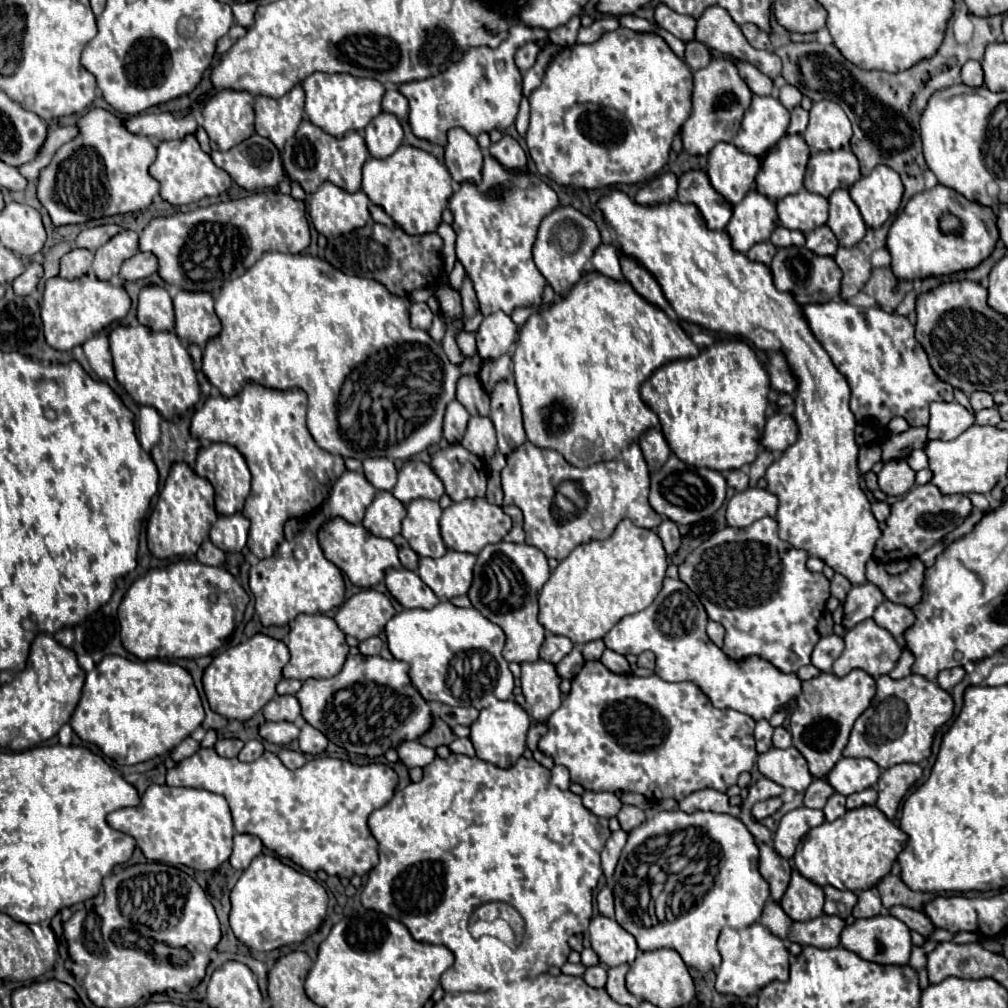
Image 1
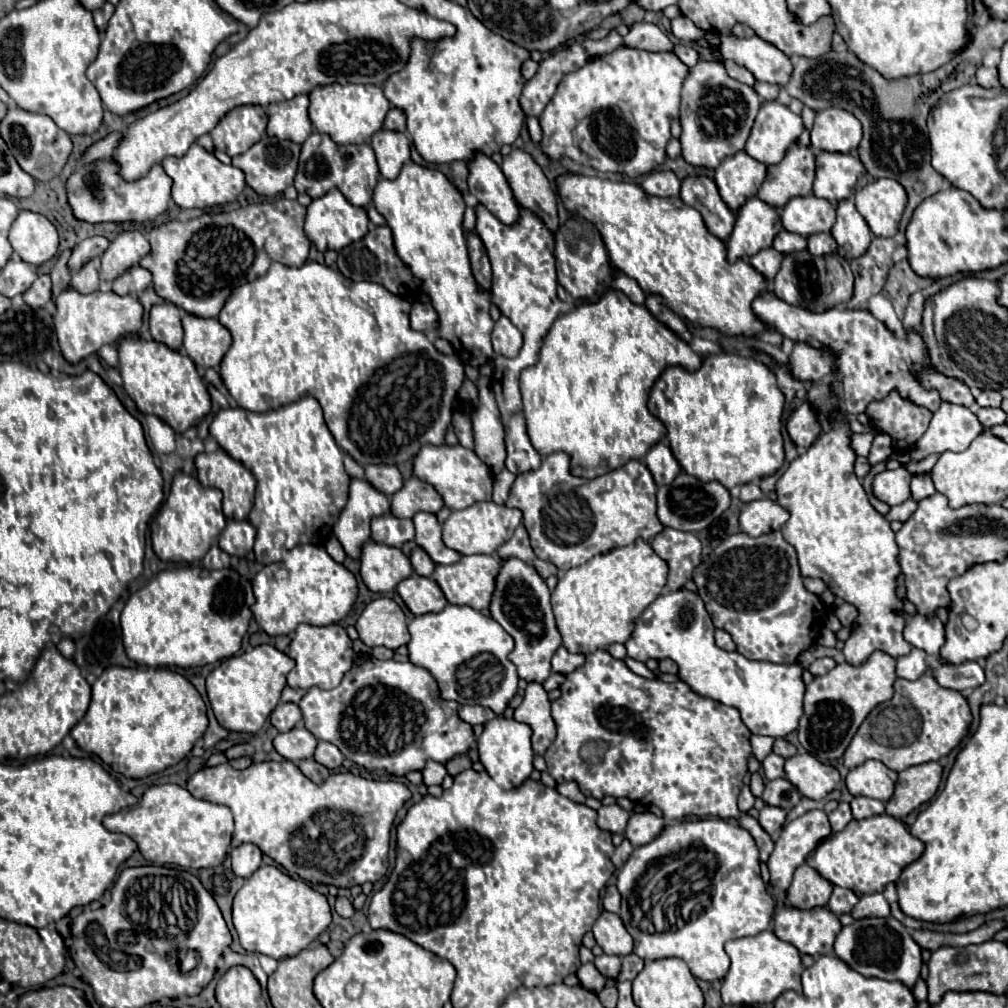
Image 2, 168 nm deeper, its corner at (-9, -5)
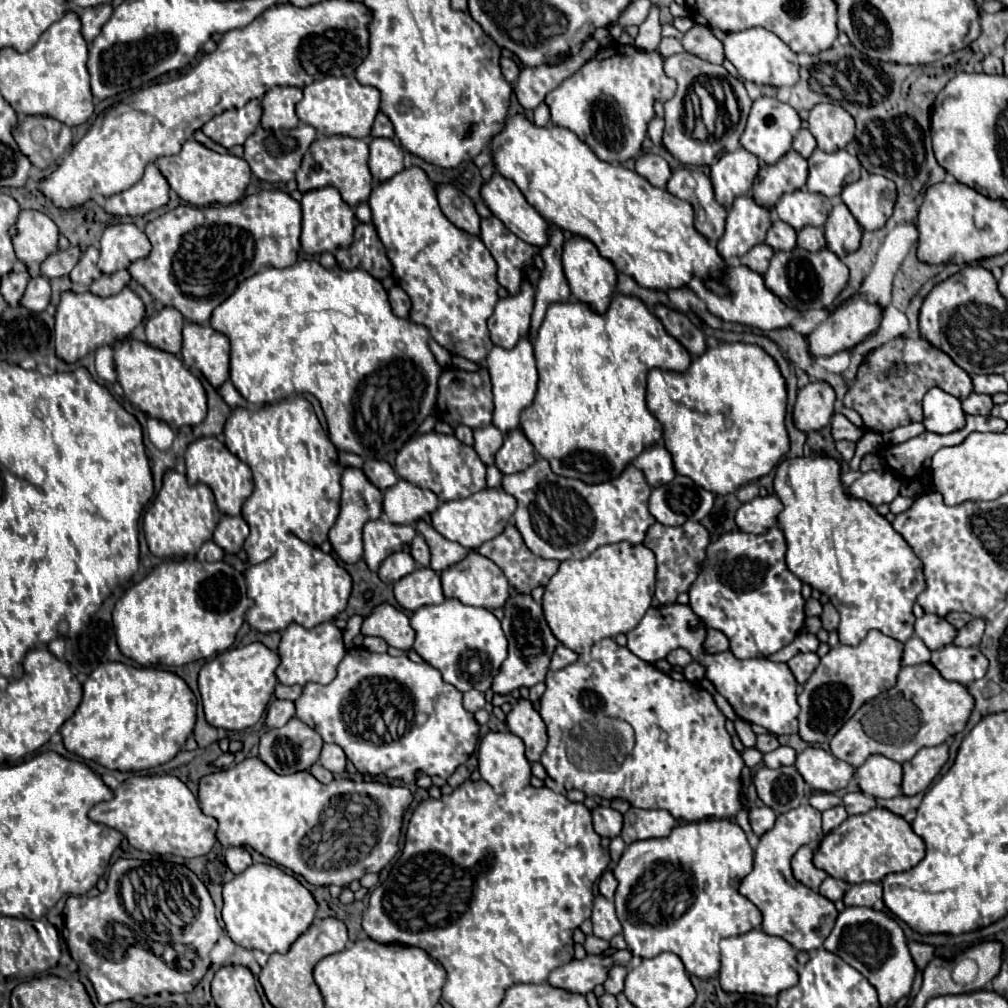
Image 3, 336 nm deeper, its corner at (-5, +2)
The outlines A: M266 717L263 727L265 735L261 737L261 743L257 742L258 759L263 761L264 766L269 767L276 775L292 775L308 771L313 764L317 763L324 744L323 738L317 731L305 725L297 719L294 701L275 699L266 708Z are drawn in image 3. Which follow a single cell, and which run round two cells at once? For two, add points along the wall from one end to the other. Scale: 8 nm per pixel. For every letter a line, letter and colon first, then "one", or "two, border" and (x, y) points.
A: two, border (294, 716), (281, 726), (265, 729)

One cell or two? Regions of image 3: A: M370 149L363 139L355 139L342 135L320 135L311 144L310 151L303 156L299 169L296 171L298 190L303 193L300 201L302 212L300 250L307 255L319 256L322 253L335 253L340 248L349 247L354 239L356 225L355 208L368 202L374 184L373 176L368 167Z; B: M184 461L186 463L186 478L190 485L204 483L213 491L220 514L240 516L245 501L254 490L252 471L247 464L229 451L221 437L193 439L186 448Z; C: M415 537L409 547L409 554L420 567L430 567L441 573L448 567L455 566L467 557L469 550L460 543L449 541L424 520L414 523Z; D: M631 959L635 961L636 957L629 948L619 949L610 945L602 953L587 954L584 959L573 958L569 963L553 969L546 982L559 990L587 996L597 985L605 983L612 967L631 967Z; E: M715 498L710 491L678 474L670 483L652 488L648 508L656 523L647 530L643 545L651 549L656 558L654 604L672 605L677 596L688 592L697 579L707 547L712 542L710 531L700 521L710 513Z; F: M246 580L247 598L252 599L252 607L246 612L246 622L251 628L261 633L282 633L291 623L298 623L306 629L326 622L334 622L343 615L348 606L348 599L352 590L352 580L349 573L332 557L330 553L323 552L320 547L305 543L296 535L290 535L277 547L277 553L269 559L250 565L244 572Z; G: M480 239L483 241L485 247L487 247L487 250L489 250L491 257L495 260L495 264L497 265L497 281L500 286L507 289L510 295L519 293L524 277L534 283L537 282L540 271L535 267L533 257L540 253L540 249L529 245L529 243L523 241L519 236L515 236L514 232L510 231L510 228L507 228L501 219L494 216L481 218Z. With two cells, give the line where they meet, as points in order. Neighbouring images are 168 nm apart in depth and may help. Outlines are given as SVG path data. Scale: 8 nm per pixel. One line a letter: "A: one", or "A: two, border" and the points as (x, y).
A: two, border (303, 193), (306, 190), (317, 187), (332, 186), (353, 210)
B: one
C: two, border (416, 532), (423, 537), (429, 549), (430, 566)
D: one
E: two, border (656, 522), (672, 526), (682, 524), (687, 520), (699, 522)
F: one
G: one

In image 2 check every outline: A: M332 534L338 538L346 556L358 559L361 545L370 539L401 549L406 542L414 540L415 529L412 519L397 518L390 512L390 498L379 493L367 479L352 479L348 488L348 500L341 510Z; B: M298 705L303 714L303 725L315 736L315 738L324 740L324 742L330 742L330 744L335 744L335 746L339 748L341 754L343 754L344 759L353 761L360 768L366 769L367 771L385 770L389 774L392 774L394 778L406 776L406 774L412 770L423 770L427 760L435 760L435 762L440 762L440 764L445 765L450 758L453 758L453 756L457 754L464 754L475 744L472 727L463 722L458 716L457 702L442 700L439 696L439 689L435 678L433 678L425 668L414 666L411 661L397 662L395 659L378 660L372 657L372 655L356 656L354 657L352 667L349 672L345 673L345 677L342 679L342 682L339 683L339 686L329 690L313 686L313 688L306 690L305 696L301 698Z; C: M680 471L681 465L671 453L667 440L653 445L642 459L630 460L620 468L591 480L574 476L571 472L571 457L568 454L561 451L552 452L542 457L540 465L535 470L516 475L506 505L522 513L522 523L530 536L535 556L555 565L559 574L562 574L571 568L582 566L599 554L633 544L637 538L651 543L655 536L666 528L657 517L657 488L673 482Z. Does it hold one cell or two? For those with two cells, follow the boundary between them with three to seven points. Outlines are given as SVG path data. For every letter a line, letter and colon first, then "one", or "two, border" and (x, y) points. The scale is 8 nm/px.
A: two, border (389, 512), (376, 515), (369, 522), (371, 538)
B: one
C: two, border (642, 459), (641, 461), (650, 472), (657, 487)

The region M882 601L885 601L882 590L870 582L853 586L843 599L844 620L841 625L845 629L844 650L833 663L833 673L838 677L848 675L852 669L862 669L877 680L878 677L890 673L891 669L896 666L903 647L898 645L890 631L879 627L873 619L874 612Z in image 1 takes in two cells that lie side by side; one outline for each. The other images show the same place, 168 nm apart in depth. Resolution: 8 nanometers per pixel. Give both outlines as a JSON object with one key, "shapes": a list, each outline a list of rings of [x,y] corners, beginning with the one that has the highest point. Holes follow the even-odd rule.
{"shapes":[[[[868,582],[853,586],[843,599],[844,620],[841,622],[845,632],[850,631],[860,621],[873,618],[878,605],[885,601],[885,595],[877,585]]],[[[873,618],[860,621],[850,631],[845,632],[843,641],[844,650],[833,663],[833,673],[838,677],[848,675],[852,669],[862,669],[877,680],[878,677],[890,673],[891,669],[896,666],[903,648],[898,645],[892,633],[879,627]]]]}

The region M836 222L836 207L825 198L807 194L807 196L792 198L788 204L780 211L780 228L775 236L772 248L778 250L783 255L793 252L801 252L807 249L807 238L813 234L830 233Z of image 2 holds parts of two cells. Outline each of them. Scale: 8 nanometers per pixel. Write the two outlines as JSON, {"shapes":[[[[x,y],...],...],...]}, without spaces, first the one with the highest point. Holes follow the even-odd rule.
{"shapes":[[[[807,194],[792,198],[780,211],[780,228],[807,239],[813,234],[830,233],[836,222],[836,207],[825,198]]],[[[779,228],[772,248],[775,248],[775,250],[778,250],[778,252],[781,252],[783,255],[787,255],[793,252],[801,252],[802,250],[807,249],[807,246],[808,243],[805,237],[800,236],[800,234],[794,234]]]]}

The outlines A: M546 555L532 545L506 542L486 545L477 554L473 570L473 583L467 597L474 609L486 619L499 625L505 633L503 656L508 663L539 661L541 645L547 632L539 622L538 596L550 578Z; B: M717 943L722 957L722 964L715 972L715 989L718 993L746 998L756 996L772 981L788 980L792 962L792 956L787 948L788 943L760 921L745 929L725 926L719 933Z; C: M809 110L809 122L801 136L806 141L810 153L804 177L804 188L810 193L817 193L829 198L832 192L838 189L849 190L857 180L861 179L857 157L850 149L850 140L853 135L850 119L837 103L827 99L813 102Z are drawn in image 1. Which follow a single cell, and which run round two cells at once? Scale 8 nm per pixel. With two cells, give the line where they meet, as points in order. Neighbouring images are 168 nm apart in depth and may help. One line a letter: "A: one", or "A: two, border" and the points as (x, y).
A: one
B: one
C: two, border (849, 149), (815, 149), (812, 151)

